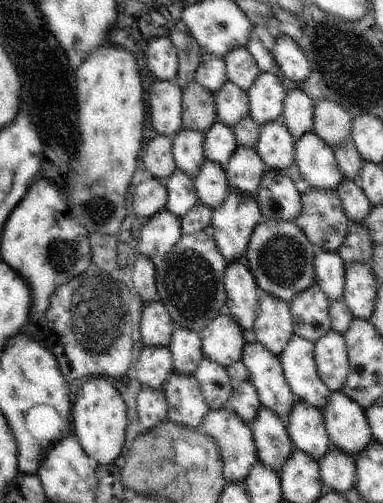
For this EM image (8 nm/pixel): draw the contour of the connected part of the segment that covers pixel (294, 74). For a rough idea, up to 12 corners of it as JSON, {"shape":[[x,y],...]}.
{"shape":[[279,36],[271,52],[281,72],[305,82],[311,66],[289,36]]}

